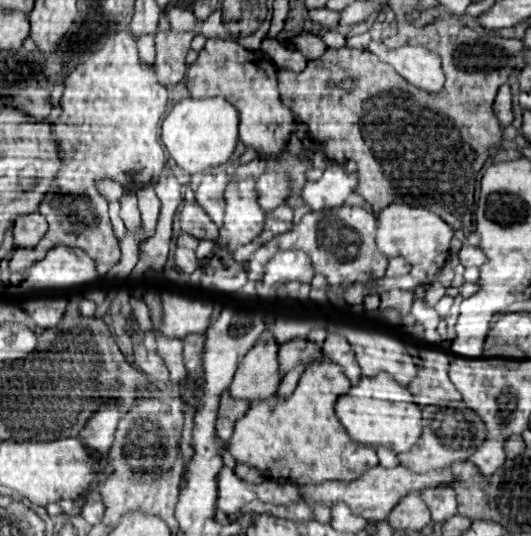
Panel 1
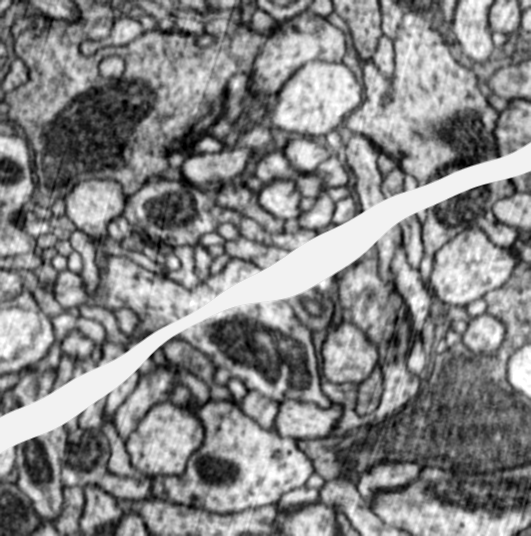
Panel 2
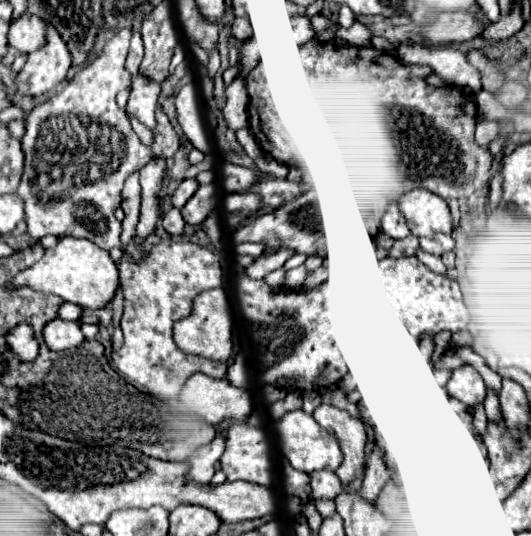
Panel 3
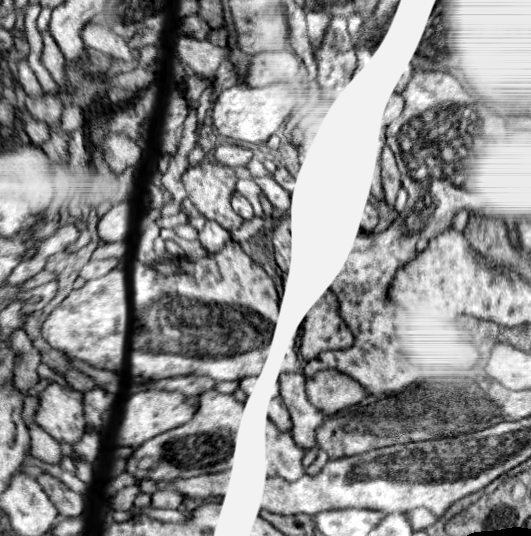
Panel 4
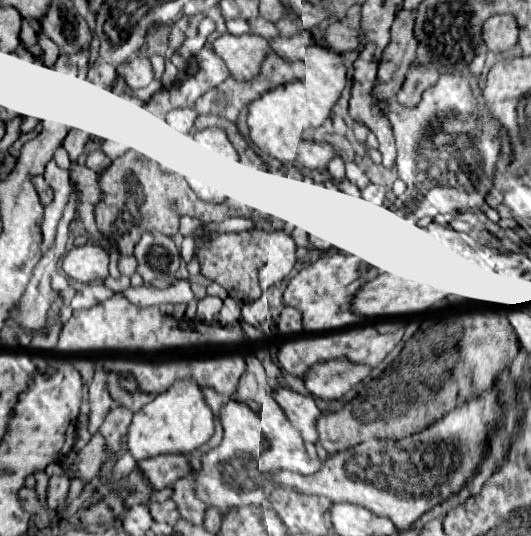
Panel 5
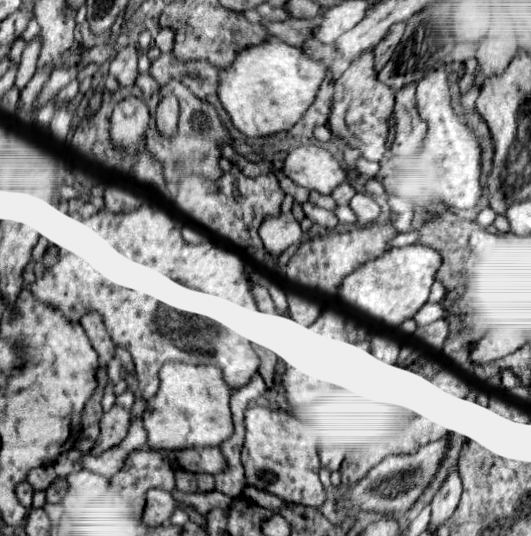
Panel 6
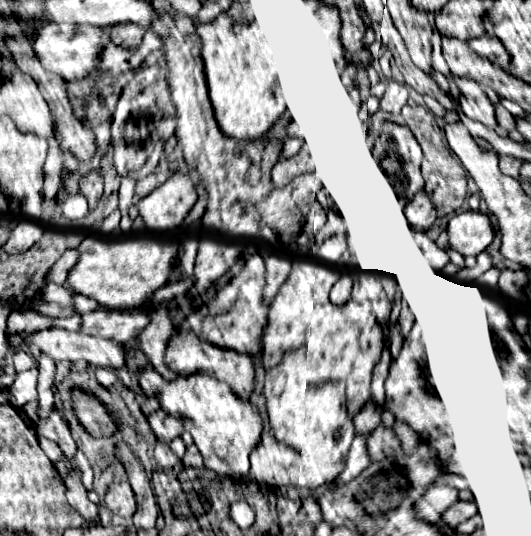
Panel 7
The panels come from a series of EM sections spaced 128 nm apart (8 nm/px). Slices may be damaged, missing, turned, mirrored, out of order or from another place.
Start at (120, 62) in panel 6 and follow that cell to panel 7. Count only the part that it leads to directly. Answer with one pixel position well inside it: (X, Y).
(395, 96)

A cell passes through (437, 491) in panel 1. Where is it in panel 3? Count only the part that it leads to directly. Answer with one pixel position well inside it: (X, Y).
(377, 475)

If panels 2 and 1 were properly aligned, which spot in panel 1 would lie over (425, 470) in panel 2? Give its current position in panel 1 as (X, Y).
(119, 430)

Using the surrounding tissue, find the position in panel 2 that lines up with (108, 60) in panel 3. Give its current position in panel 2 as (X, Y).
(418, 45)

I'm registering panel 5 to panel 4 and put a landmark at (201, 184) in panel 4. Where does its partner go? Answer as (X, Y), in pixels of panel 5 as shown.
(233, 253)

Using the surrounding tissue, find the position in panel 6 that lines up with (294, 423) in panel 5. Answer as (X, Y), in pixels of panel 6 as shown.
(308, 454)

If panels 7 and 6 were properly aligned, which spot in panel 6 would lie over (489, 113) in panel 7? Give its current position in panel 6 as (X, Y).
(30, 80)

